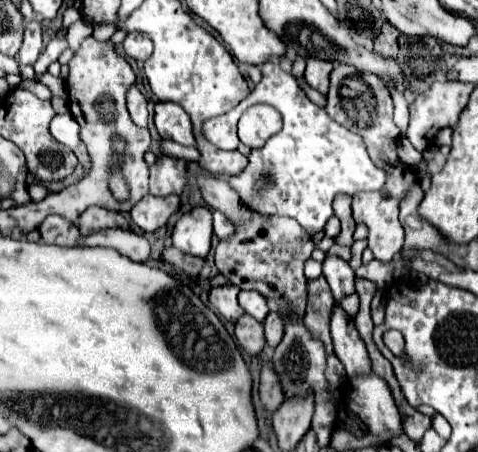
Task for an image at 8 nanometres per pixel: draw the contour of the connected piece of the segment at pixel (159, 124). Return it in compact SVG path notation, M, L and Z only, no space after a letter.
M161 101L155 105L155 127L161 137L171 137L173 141L181 145L195 147L193 131L191 131L191 119L183 111L181 105Z

